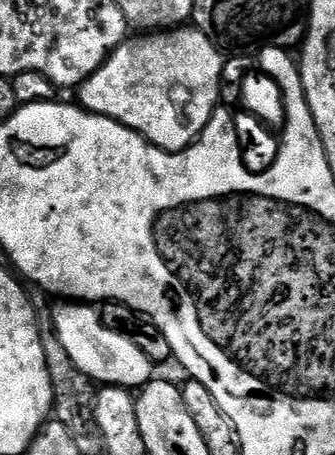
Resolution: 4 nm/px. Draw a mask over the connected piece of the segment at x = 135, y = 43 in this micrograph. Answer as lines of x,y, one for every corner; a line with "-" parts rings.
170,28
160,32
145,32
137,37
141,38
126,37
109,59
87,81
81,83
80,105
91,114
107,116
142,134
160,150
185,150
196,142
211,116
219,109
222,51
203,31
196,28

